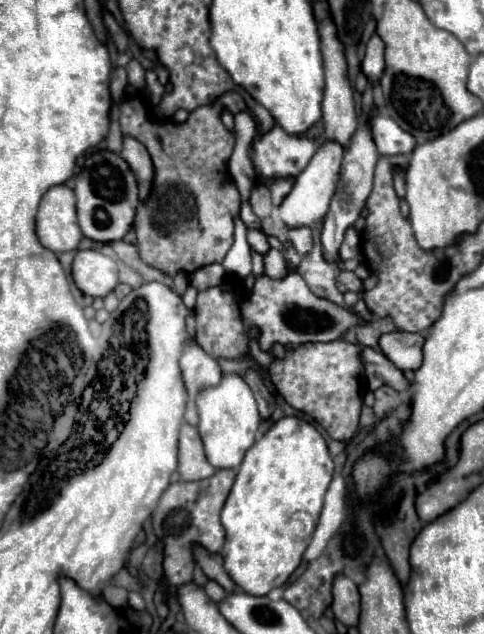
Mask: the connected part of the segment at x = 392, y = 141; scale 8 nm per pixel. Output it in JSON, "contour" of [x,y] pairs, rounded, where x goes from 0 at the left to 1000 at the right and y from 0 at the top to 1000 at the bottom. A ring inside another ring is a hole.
{"contour":[[[773,180],[760,186],[760,199],[769,208],[769,221],[781,233],[785,246],[814,246],[814,243],[847,243],[860,230],[851,211],[835,208],[810,186]]]}

